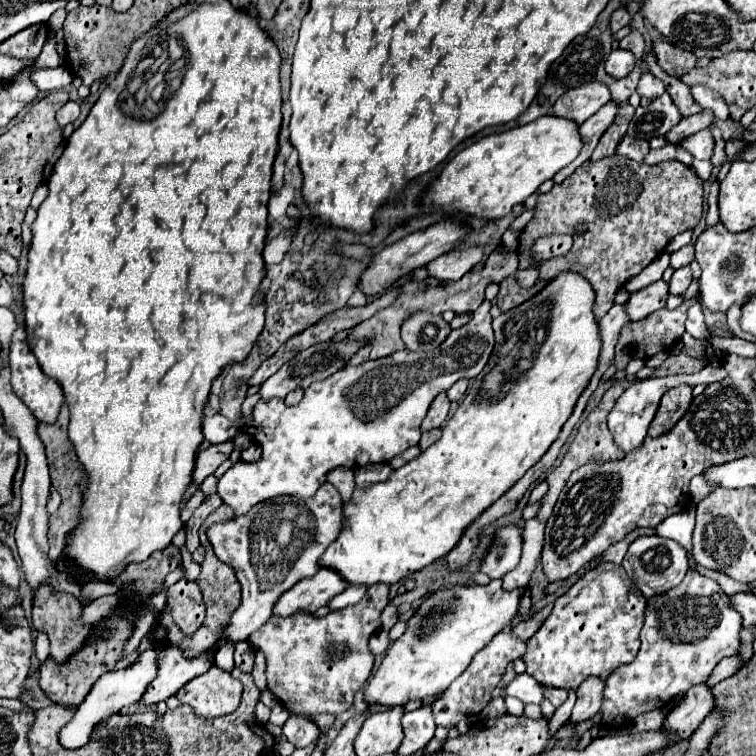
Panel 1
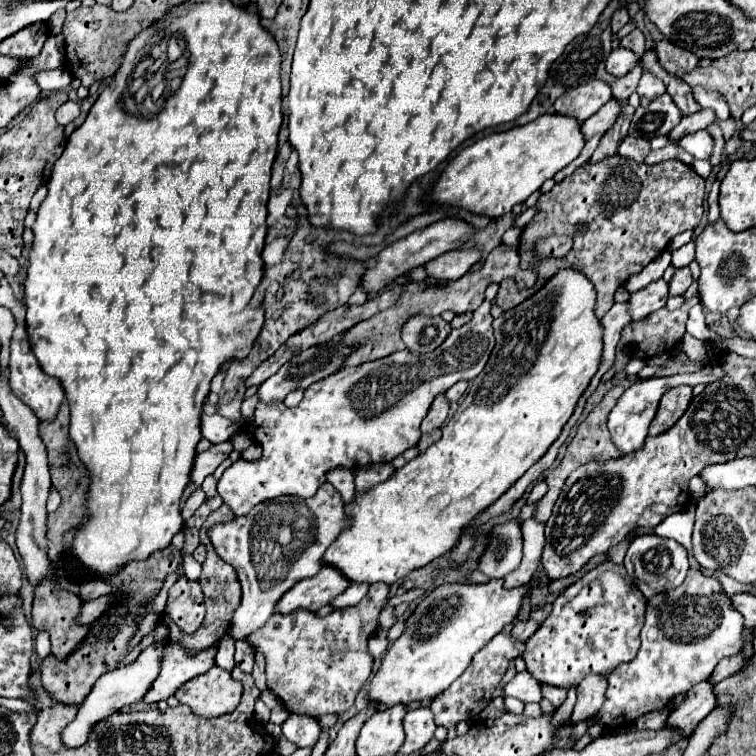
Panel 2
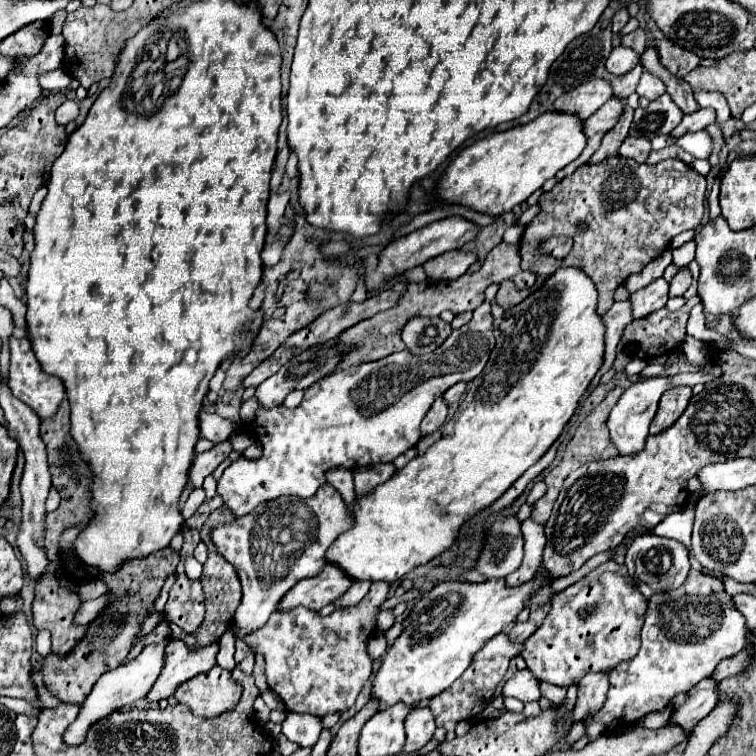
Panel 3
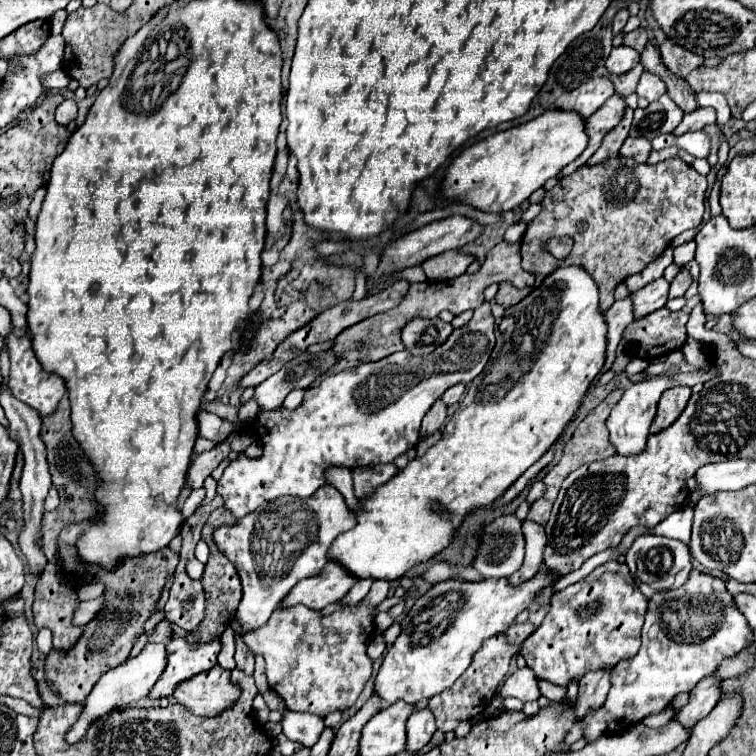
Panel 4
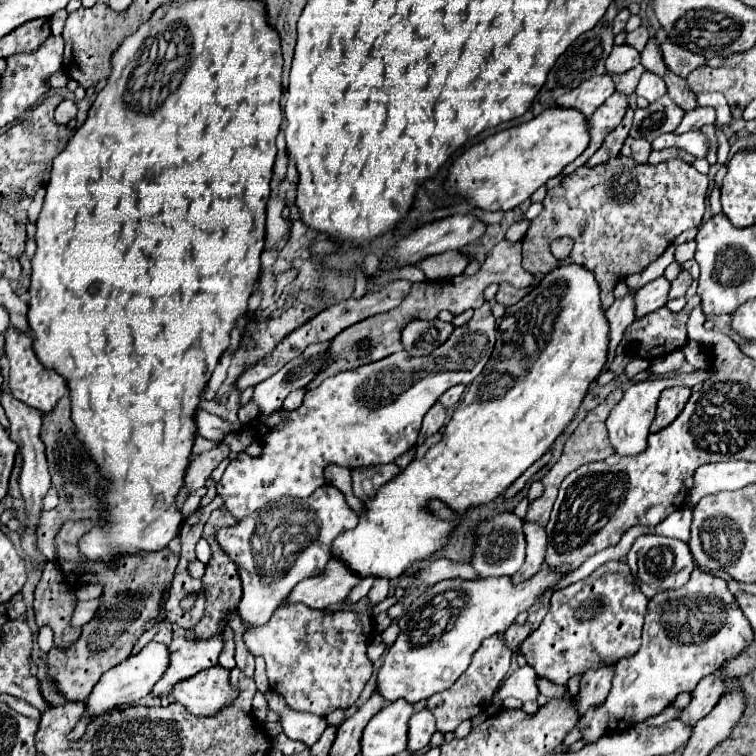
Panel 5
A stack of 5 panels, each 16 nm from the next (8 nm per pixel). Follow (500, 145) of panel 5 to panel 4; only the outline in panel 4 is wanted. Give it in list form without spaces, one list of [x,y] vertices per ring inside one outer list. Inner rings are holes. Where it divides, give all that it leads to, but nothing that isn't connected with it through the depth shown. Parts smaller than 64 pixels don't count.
[[[552,108],[534,120],[496,132],[470,148],[466,148],[448,168],[444,178],[444,194],[472,204],[484,212],[506,212],[530,198],[546,180],[560,174],[560,170],[574,162],[588,146],[584,118],[574,110]]]

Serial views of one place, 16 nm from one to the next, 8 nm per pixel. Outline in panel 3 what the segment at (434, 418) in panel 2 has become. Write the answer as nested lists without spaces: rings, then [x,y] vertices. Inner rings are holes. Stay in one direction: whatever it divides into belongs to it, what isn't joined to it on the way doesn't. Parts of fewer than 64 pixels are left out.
[[[436,398],[436,402],[432,404],[432,408],[428,410],[428,414],[422,420],[422,434],[432,434],[434,430],[438,430],[444,424],[446,416],[448,416],[446,402],[442,398]]]

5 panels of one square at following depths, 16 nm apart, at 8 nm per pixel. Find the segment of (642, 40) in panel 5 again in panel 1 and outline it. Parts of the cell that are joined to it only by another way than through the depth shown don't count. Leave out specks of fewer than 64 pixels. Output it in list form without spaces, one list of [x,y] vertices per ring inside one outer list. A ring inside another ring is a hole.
[[[632,30],[628,36],[624,36],[620,40],[620,48],[624,50],[630,50],[634,56],[642,58],[644,50],[646,50],[646,44],[644,44],[644,36],[638,32],[638,30]]]

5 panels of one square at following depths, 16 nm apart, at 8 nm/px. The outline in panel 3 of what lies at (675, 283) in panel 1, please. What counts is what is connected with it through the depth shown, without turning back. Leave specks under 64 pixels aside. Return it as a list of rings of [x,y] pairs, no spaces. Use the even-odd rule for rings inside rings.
[[[680,268],[678,274],[674,276],[674,280],[670,282],[670,298],[684,296],[684,292],[690,288],[690,284],[692,284],[690,270],[688,270],[688,268]]]

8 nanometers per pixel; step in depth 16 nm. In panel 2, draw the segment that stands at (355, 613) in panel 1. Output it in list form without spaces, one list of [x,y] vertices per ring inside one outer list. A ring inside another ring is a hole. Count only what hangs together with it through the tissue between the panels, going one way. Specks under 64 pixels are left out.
[[[296,608],[290,614],[272,614],[270,620],[246,636],[246,642],[254,648],[254,652],[262,652],[266,658],[266,676],[268,676],[268,688],[272,682],[272,692],[284,702],[286,710],[296,714],[342,714],[348,710],[356,694],[362,690],[364,682],[368,680],[372,672],[372,656],[368,654],[368,638],[378,626],[378,610],[370,612],[370,622],[352,622],[348,610],[336,610],[330,616],[318,616],[306,608]]]

